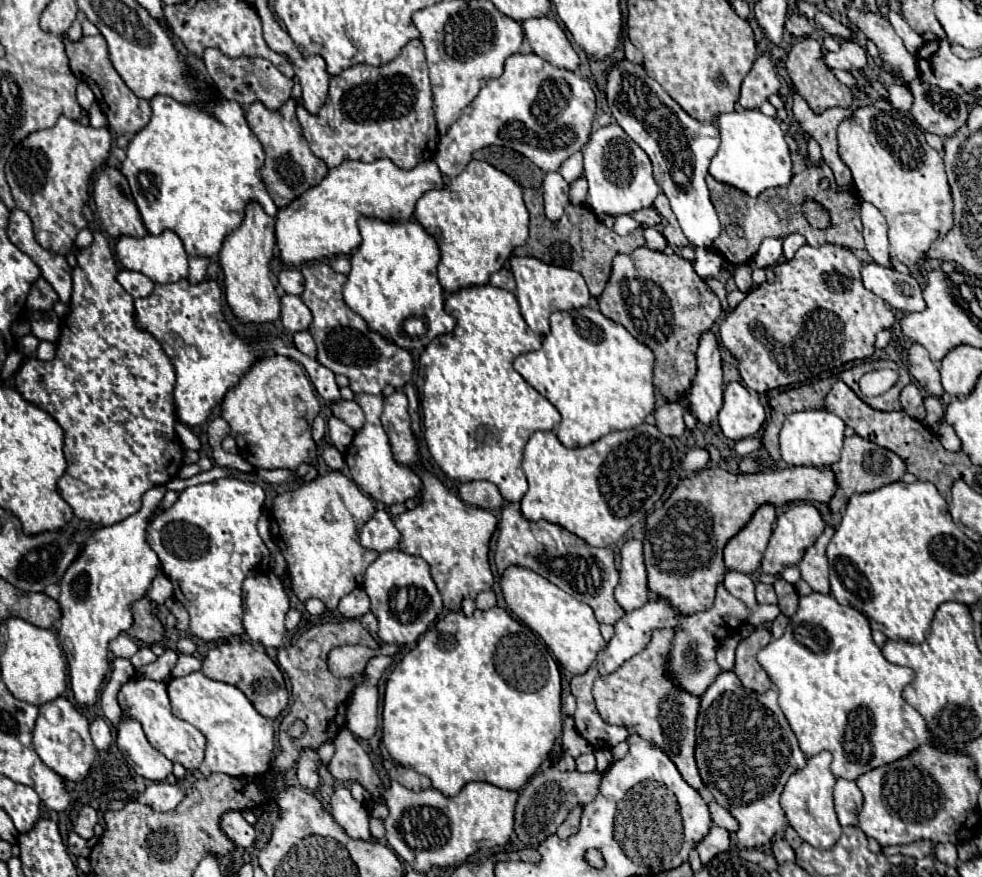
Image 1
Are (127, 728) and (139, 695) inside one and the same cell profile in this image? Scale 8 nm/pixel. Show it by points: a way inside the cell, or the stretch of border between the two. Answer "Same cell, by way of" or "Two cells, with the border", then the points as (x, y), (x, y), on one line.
Two cells, with the border (123, 714), (127, 718), (139, 721), (150, 745), (154, 749), (158, 749), (162, 755), (165, 755), (173, 762)

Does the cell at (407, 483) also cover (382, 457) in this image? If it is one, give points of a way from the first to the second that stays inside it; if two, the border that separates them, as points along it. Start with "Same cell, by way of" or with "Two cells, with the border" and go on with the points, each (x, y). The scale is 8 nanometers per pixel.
Same cell, by way of (390, 476)

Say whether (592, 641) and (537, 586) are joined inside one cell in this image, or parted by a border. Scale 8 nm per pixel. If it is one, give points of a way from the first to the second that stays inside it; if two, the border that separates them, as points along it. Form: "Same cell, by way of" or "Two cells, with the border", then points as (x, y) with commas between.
Same cell, by way of (587, 641), (561, 610)

